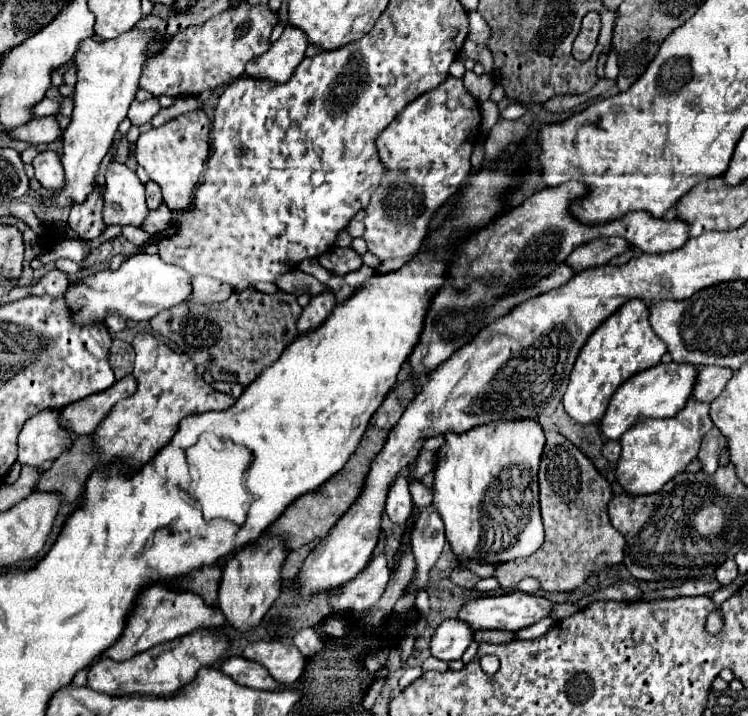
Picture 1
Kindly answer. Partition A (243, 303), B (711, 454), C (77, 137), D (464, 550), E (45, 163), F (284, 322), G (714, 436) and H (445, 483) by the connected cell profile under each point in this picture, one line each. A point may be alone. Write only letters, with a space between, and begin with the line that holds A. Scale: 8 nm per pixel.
A F
B G
C
D H
E

